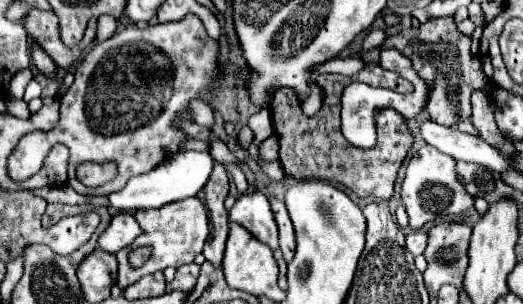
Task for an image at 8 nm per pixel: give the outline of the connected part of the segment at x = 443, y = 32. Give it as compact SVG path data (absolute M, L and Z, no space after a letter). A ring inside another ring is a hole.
M431 18L419 28L401 30L395 36L389 36L381 48L397 48L403 52L429 84L431 84L431 100L427 104L427 114L433 122L439 122L443 126L453 126L459 118L465 118L471 114L469 96L473 90L479 90L487 84L487 76L481 70L481 64L471 58L469 52L471 38L461 34L455 18ZM439 76L439 84L435 84Z

